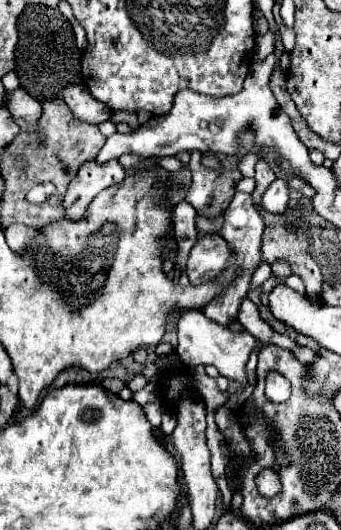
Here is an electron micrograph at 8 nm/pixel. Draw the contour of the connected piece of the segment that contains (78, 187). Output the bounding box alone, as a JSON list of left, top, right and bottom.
[64,161,126,221]

